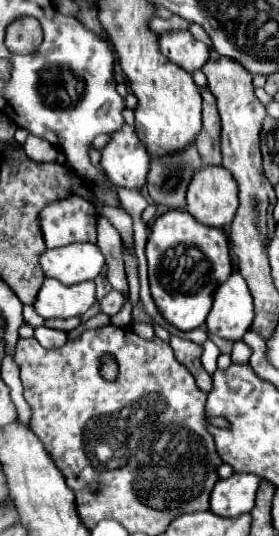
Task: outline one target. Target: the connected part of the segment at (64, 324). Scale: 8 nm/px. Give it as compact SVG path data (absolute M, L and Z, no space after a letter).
M74 317L74 319L46 319L44 321L44 327L50 327L50 329L60 329L60 331L72 331L74 327L80 325L80 319Z

